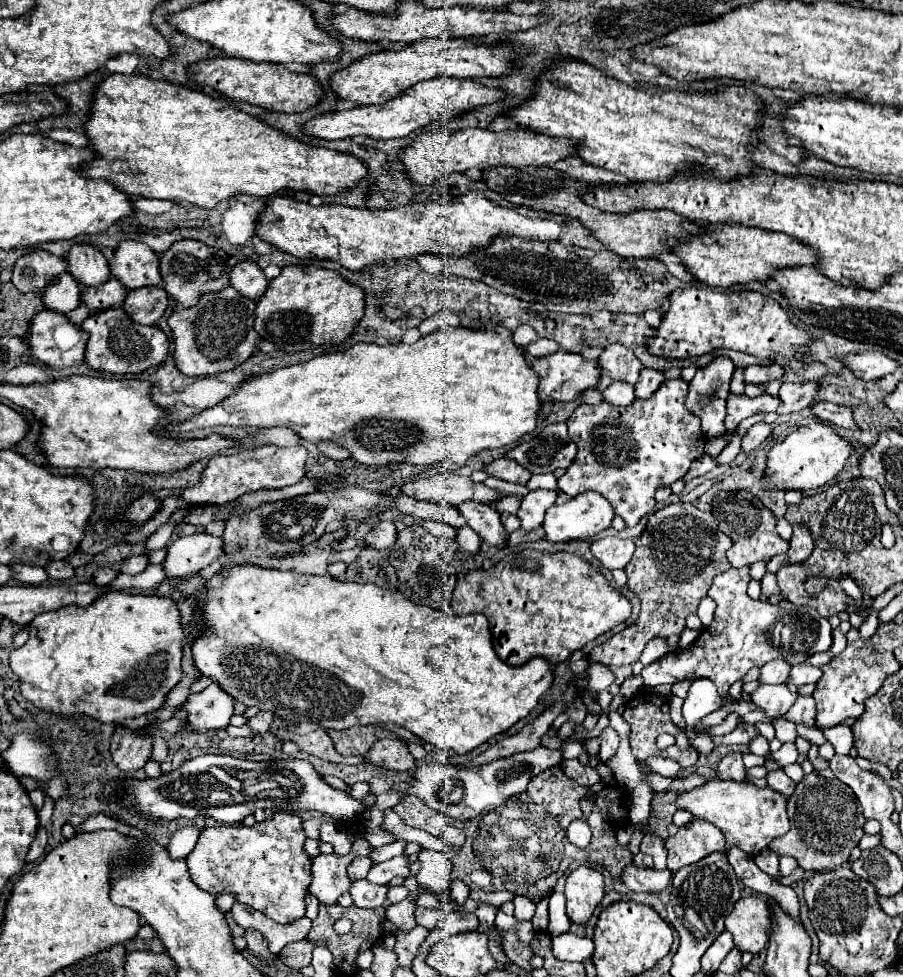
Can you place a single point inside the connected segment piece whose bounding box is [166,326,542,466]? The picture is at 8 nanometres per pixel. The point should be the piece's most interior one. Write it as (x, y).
(455, 392)

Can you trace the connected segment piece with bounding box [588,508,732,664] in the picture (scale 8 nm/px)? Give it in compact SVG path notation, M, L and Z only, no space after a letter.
M660 508L650 514L640 538L636 538L636 552L626 566L628 588L642 600L638 622L612 636L608 642L594 646L588 654L588 664L632 664L652 638L666 638L680 634L688 614L696 614L700 600L706 596L714 576L730 568L726 552L732 540L718 530L712 512L698 508Z

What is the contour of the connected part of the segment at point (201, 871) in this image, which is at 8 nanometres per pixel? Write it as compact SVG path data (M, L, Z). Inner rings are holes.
M276 812L270 820L264 820L262 824L254 824L252 828L246 828L246 826L216 826L216 828L204 828L200 830L200 836L198 836L198 842L194 846L194 850L188 854L186 858L186 864L188 864L188 872L190 872L190 878L194 884L198 884L198 888L206 890L206 892L212 892L214 896L220 896L224 892L232 892L236 896L236 902L240 904L246 904L262 914L266 914L270 920L278 922L278 924L288 924L288 922L294 922L298 918L304 916L306 912L306 902L304 898L308 896L308 886L310 886L310 856L304 852L304 840L306 840L306 834L304 834L304 828L302 828L302 820L296 816L296 814L288 814L288 812Z

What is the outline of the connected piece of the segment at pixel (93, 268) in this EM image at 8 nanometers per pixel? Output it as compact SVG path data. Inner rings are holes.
M74 244L66 256L68 272L82 286L100 286L110 280L110 264L106 256L90 244Z

